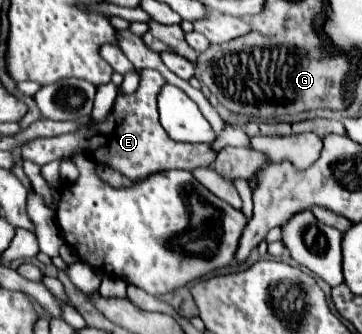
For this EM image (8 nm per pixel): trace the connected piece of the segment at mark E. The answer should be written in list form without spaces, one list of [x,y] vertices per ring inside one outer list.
[[[144,69],[140,75],[142,77],[140,77],[138,89],[130,95],[120,91],[118,99],[114,101],[112,111],[106,115],[104,121],[90,119],[86,125],[78,127],[72,133],[32,139],[22,145],[22,157],[38,165],[46,165],[50,161],[58,161],[58,159],[70,157],[76,151],[82,151],[90,159],[96,159],[98,163],[106,163],[130,179],[140,179],[150,173],[158,173],[166,169],[194,171],[196,167],[212,167],[218,153],[210,147],[210,143],[202,143],[202,145],[176,143],[168,137],[164,127],[160,127],[160,119],[156,111],[156,97],[162,85],[166,83],[164,77],[154,69]]]

